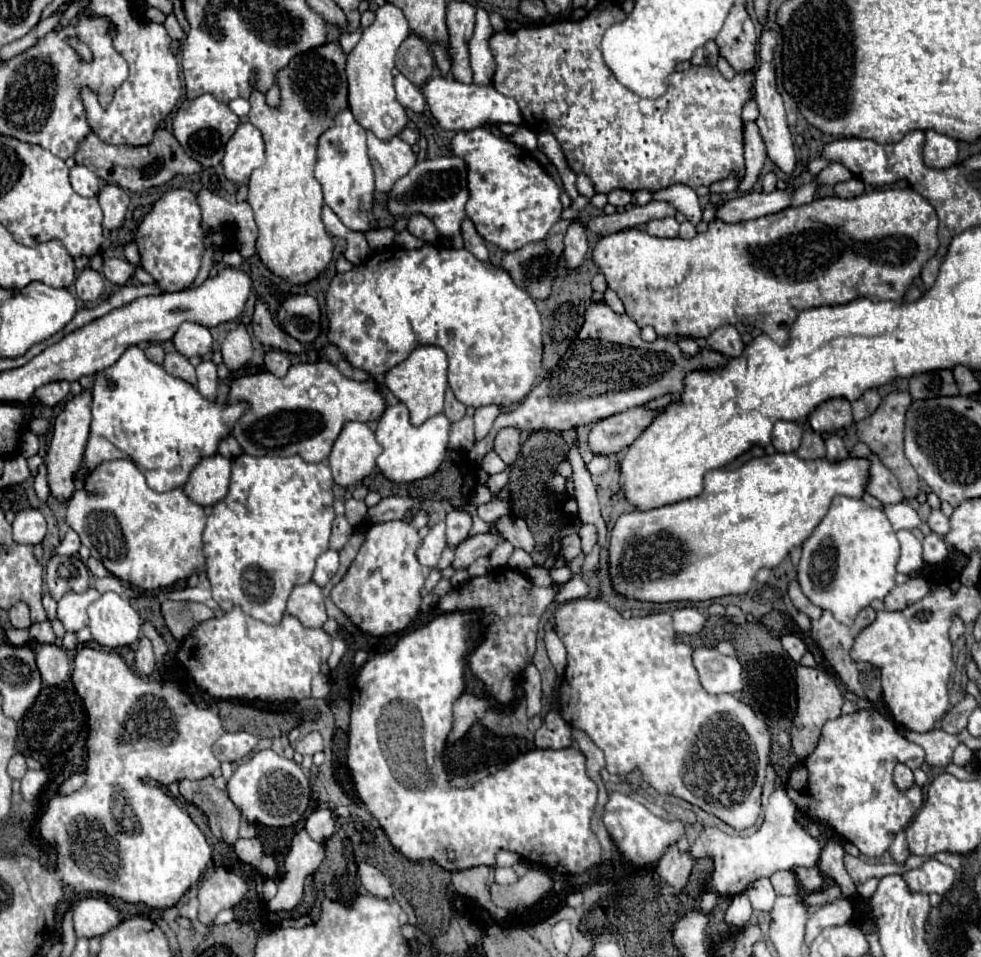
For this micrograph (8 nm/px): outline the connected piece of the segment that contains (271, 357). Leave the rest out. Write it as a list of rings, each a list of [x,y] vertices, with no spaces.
[[[270,350],[270,352],[266,354],[264,362],[266,362],[266,368],[268,368],[274,376],[284,376],[284,374],[288,372],[288,368],[292,366],[292,364],[290,364],[290,358],[288,358],[284,352],[280,352],[280,350]]]

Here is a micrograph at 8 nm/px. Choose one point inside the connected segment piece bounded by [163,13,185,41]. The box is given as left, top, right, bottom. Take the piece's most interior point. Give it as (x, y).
(171, 24)

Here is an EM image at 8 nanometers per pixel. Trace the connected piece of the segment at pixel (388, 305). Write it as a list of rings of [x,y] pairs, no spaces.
[[[428,244],[420,250],[406,250],[406,248],[396,248],[394,246],[394,248],[382,250],[382,252],[376,252],[364,264],[354,266],[350,272],[336,274],[336,278],[332,280],[332,284],[328,288],[328,294],[326,294],[326,316],[330,320],[328,340],[346,354],[346,358],[352,366],[362,368],[368,374],[378,376],[378,378],[382,378],[384,372],[388,372],[396,364],[404,362],[410,356],[410,352],[418,346],[436,344],[436,346],[444,348],[444,352],[448,354],[448,362],[450,362],[448,384],[450,384],[452,392],[456,394],[456,398],[466,406],[480,408],[480,406],[488,406],[488,404],[496,404],[496,406],[516,404],[516,402],[524,400],[524,396],[532,390],[532,384],[542,370],[542,322],[540,322],[540,314],[536,310],[534,300],[522,288],[518,288],[502,268],[476,260],[466,248],[458,250],[458,248],[446,248],[442,244]]]

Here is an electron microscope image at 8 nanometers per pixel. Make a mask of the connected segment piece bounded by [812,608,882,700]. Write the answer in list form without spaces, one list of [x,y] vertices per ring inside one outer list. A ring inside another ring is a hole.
[[[864,608],[858,614],[854,626],[844,626],[840,622],[836,622],[830,612],[824,612],[820,620],[814,620],[812,622],[812,638],[820,644],[820,648],[822,648],[824,656],[826,656],[828,664],[834,668],[834,672],[840,676],[840,680],[848,686],[848,690],[852,694],[856,694],[860,698],[868,698],[868,700],[878,700],[878,696],[882,692],[882,686],[880,686],[880,670],[876,666],[868,664],[868,662],[856,662],[856,660],[852,660],[850,658],[850,650],[852,650],[852,644],[854,644],[856,636],[866,626],[870,626],[874,622],[874,618],[876,618],[876,612],[872,608]]]

